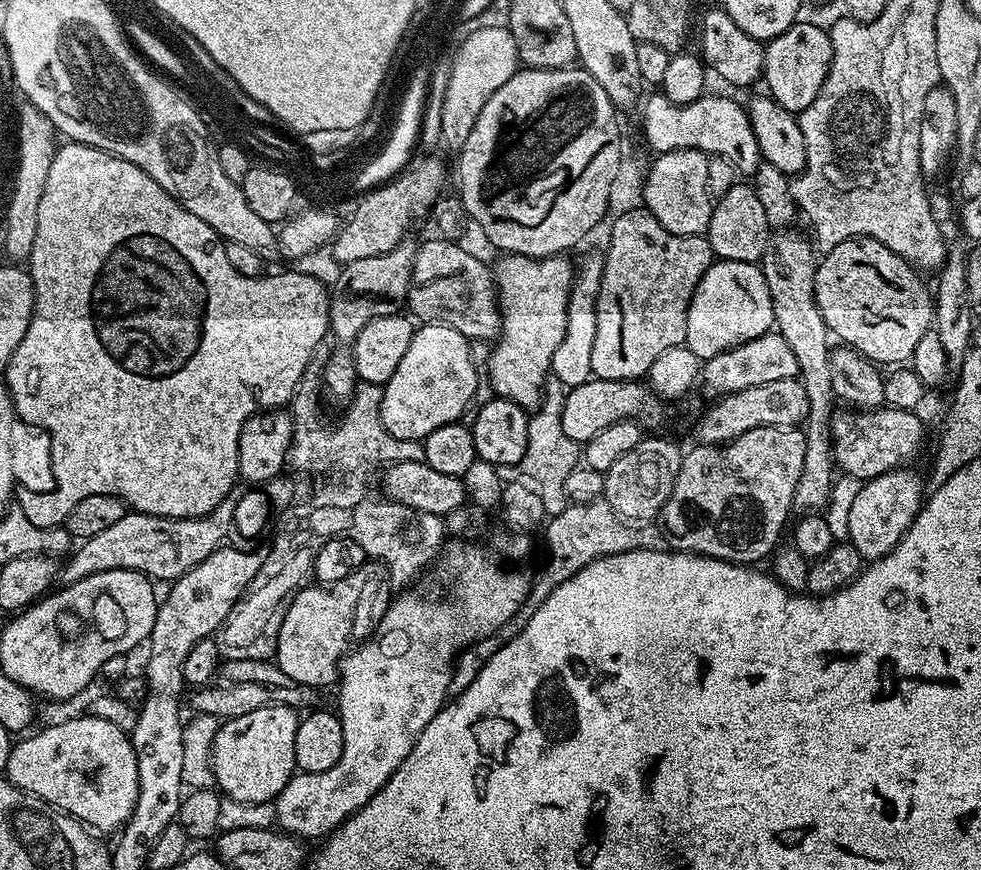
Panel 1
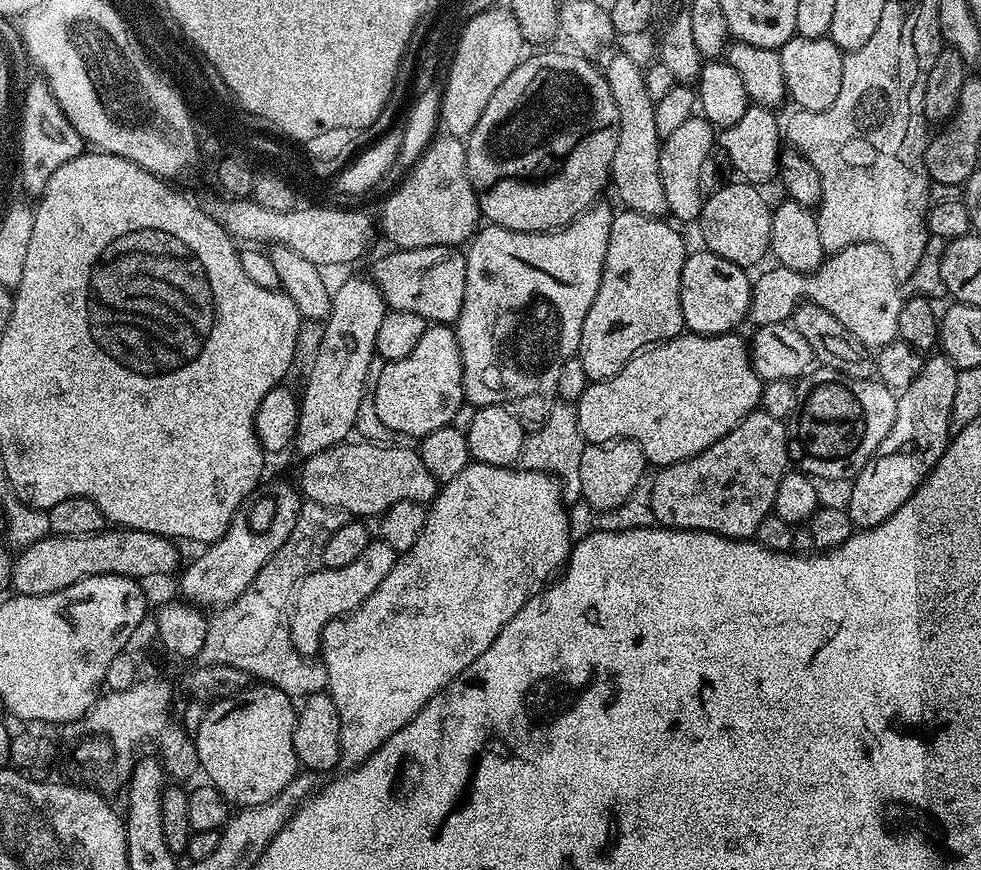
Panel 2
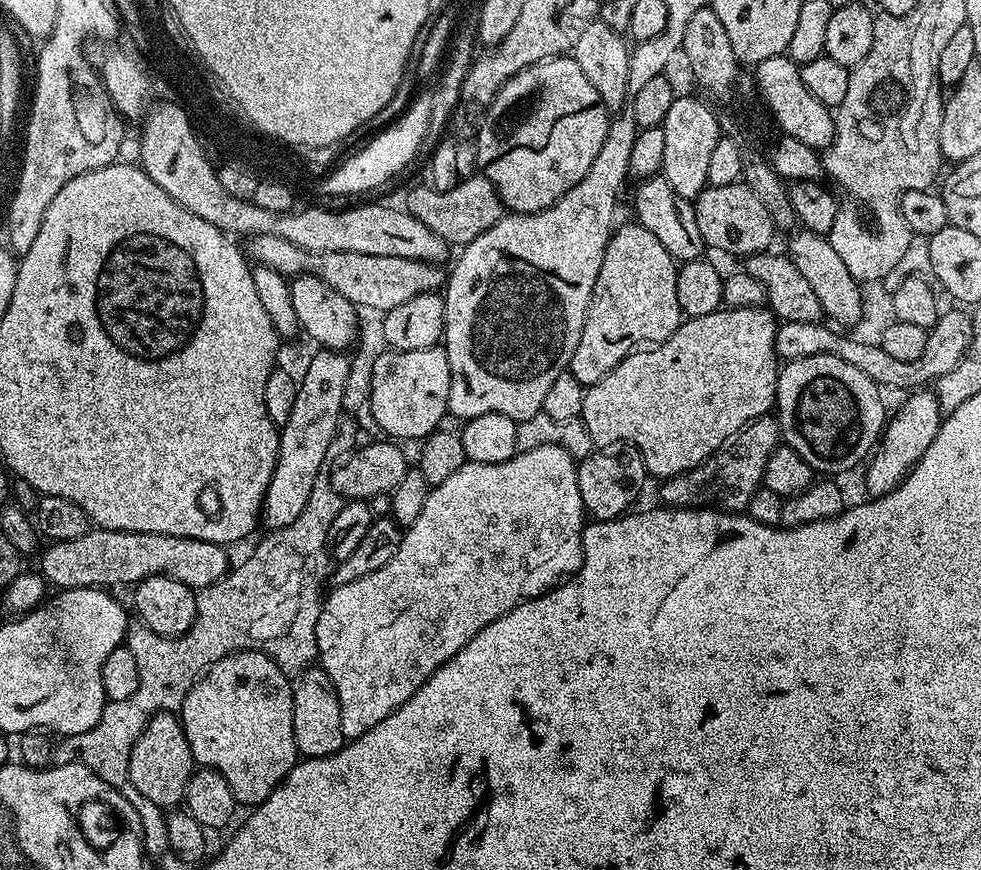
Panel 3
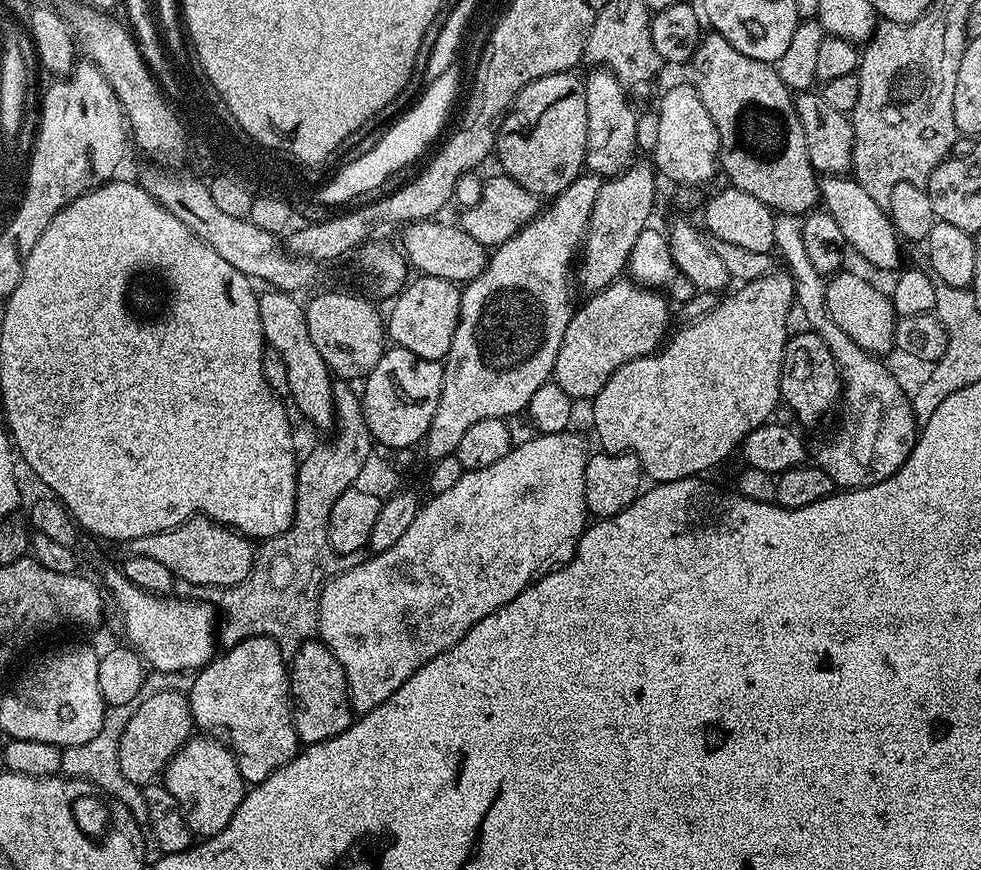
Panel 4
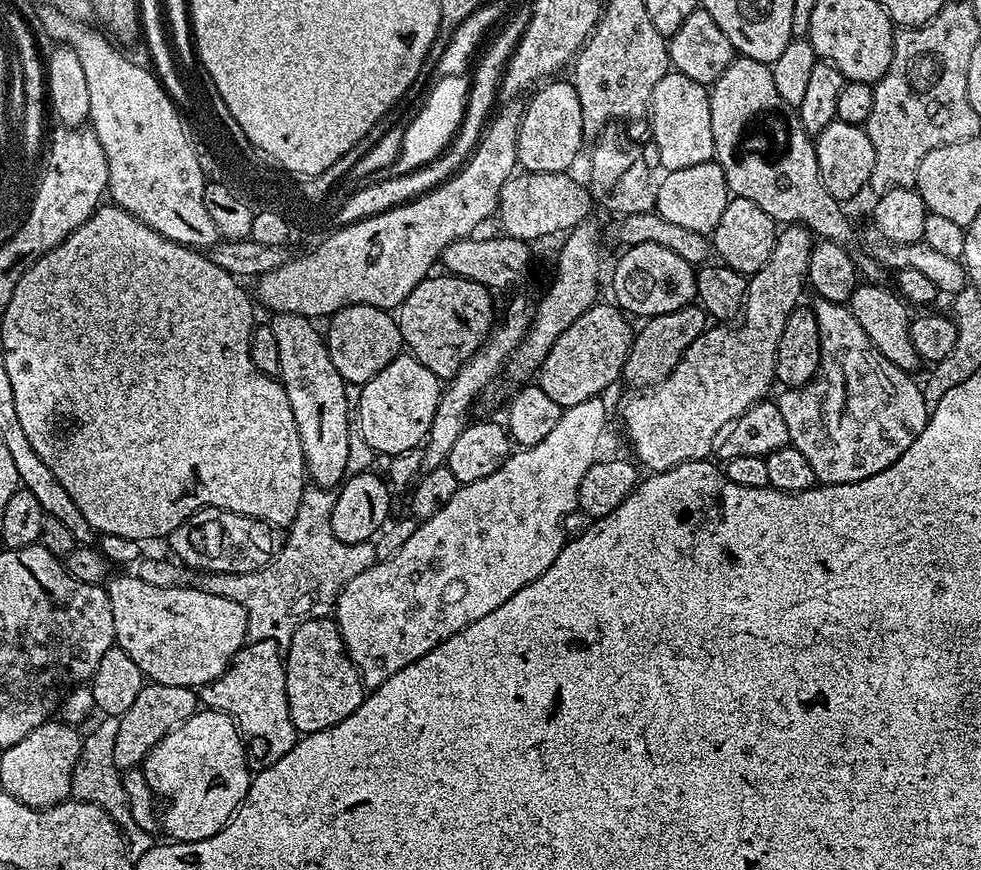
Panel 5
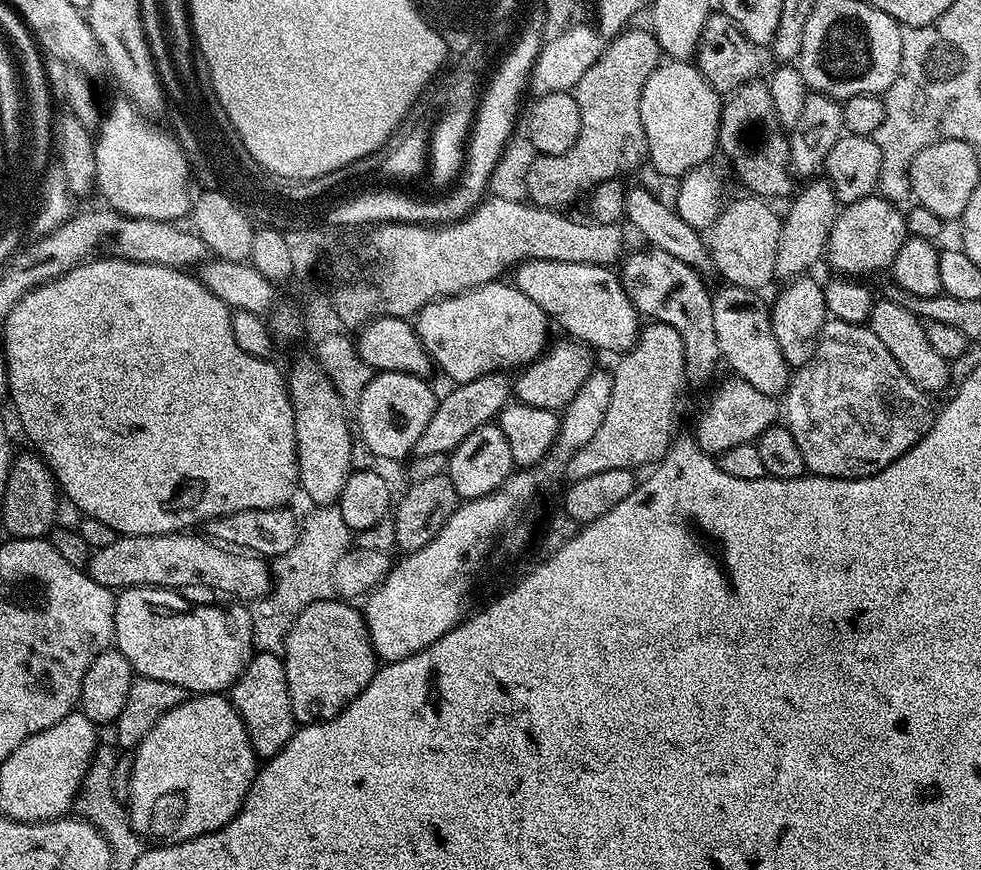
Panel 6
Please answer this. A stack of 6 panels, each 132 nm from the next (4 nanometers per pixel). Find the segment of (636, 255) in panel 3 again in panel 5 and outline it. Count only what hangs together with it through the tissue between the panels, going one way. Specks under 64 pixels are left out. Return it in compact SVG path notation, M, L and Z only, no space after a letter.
M596 302L570 324L570 328L559 334L558 340L551 346L538 371L538 383L542 390L552 401L558 402L561 410L570 406L578 406L578 402L586 402L595 396L603 397L604 391L611 386L615 380L621 379L624 371L624 363L630 354L630 346L634 335L634 328L628 325L629 317L615 303L602 304Z

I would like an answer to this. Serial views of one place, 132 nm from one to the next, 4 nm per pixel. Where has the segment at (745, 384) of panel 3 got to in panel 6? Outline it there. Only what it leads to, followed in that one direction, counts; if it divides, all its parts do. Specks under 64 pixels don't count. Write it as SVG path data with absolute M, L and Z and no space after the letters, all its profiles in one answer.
M812 178L805 184L808 185L791 197L792 205L789 206L788 213L783 213L782 216L776 263L776 276L780 278L803 276L812 270L808 268L825 259L830 230L838 215L838 201L827 178Z

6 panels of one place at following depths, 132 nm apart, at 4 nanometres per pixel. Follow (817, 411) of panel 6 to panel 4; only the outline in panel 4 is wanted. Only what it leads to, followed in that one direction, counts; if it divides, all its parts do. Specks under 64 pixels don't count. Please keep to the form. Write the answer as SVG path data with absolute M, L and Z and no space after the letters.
M777 215L774 242L784 259L783 267L794 282L795 307L804 315L804 320L808 323L805 325L818 333L826 346L830 346L830 354L834 354L836 365L840 368L844 421L840 424L840 433L814 452L815 463L826 470L826 474L830 474L837 489L868 488L895 474L916 445L918 425L909 393L904 393L903 386L892 377L891 370L884 365L885 361L881 357L862 350L862 346L842 334L838 322L830 318L826 310L826 280L818 270L814 270L810 257L806 254L806 246L802 243L801 217Z

